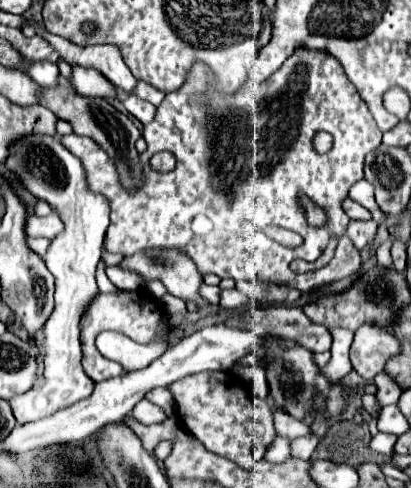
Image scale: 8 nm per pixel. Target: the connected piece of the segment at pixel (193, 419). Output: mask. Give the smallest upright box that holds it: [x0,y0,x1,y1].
[169,372,255,470]

